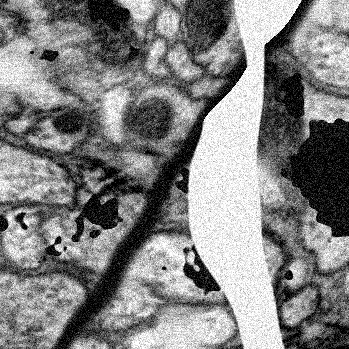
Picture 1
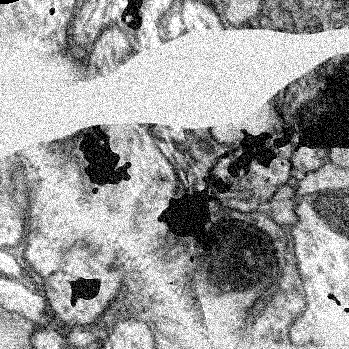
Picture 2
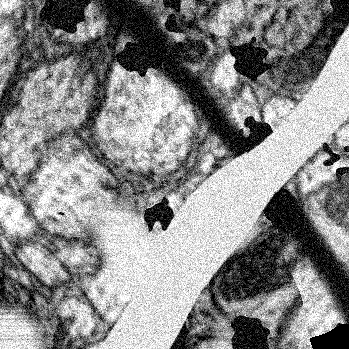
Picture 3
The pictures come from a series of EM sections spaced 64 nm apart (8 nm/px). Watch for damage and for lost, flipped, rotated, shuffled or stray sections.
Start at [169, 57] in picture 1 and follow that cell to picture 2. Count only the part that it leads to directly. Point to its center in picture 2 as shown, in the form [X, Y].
[330, 178]

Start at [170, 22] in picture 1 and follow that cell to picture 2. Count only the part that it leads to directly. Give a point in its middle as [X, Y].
[348, 155]

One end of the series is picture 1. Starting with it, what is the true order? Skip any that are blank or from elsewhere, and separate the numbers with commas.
1, 3, 2

